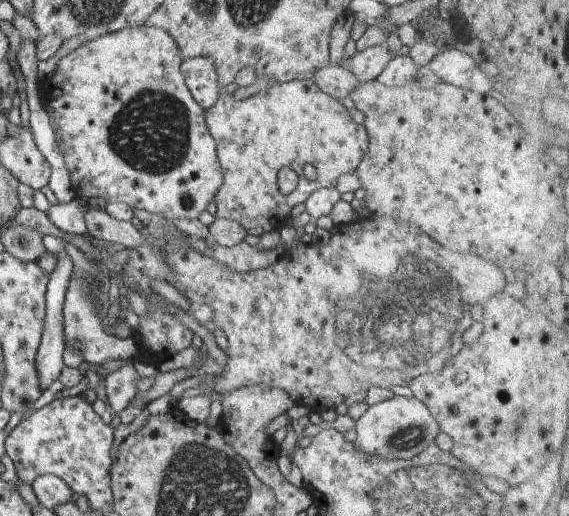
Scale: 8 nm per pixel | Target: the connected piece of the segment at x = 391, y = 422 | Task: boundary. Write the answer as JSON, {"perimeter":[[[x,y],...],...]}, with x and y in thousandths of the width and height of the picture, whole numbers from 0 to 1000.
{"perimeter":[[[689,767],[671,781],[650,787],[624,816],[626,855],[622,862],[641,880],[678,890],[719,891],[756,868],[773,839],[766,810],[731,767]]]}

